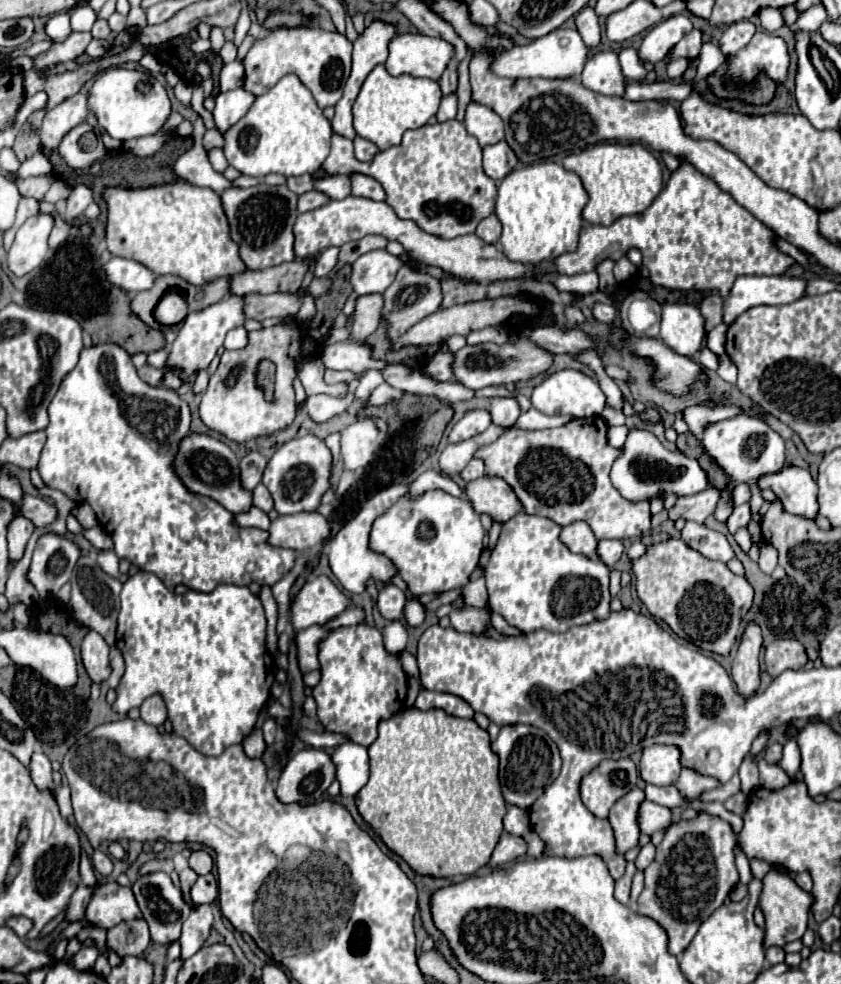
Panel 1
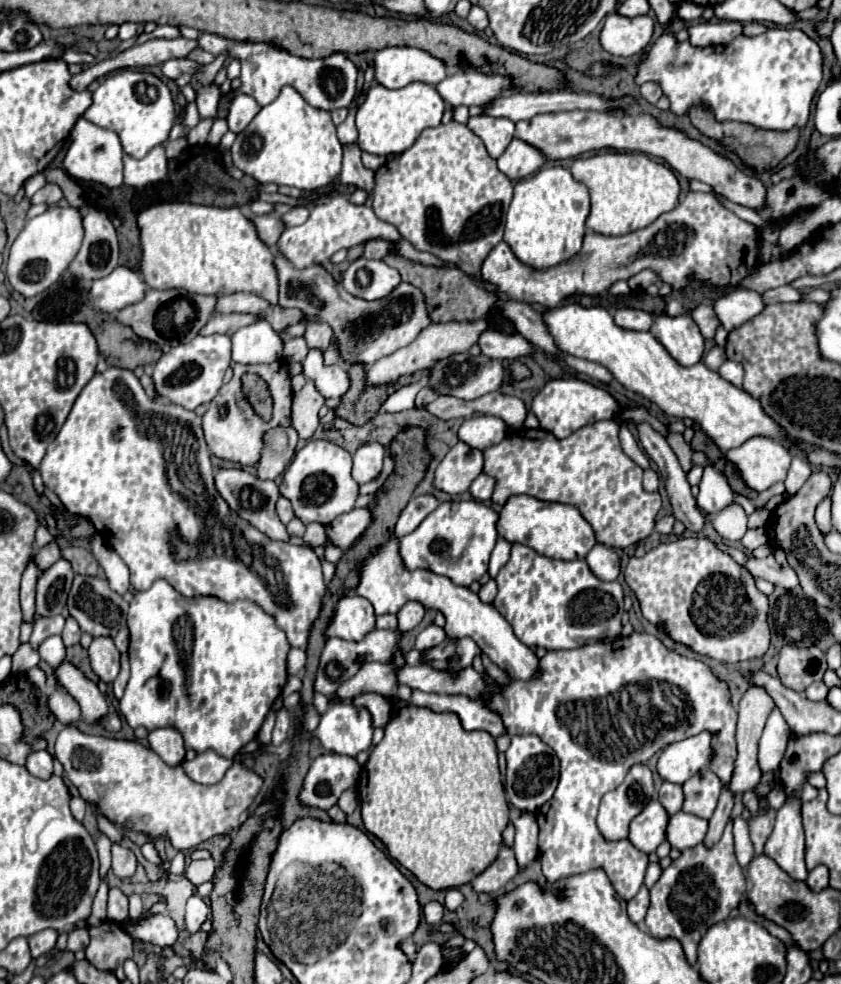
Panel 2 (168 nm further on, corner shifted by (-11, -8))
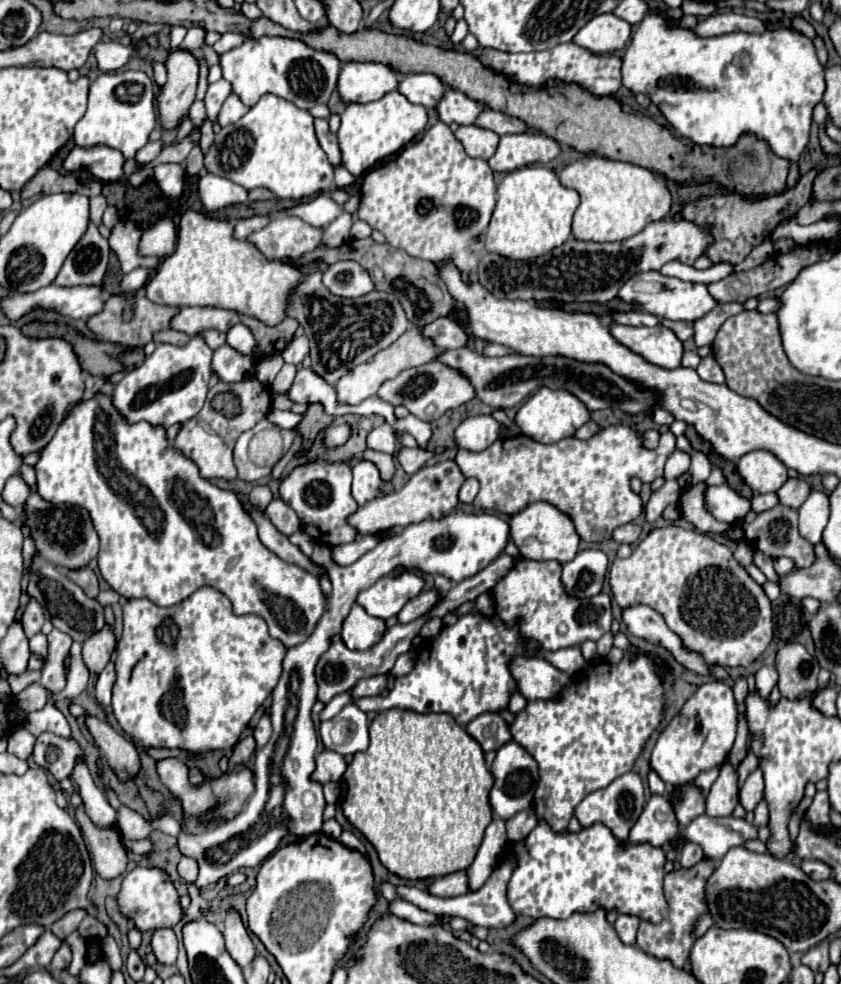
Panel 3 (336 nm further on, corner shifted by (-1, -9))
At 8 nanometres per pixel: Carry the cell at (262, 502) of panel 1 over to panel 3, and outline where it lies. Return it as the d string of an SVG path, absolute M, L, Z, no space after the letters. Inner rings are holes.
M275 498L275 500L267 506L265 514L267 514L267 518L273 522L273 526L275 526L281 534L285 534L285 536L289 536L289 534L293 534L293 532L297 532L297 530L301 528L301 522L297 520L297 514L295 514L281 498Z

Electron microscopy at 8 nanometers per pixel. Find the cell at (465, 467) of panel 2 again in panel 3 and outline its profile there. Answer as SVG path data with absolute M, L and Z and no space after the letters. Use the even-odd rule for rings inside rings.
M447 460L435 466L425 466L421 468L417 474L411 476L411 480L397 492L375 498L371 502L367 502L365 506L361 506L353 516L349 516L349 522L357 528L359 534L373 534L377 530L383 528L405 528L409 524L417 524L421 520L427 518L441 518L441 516L449 516L449 512L455 512L459 500L457 500L457 492L461 488L461 484L465 482L459 466L455 464L455 460Z

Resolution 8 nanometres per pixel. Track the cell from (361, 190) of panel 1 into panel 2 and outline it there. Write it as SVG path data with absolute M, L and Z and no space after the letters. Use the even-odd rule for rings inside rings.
M357 145L343 147L343 169L339 175L341 183L355 185L357 189L363 189L369 193L365 205L371 207L371 191L375 189L375 173L361 163L361 149Z

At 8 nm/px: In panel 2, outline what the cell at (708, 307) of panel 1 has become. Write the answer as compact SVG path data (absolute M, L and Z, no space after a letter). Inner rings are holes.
M699 305L697 309L693 309L691 317L699 325L699 329L701 329L705 339L713 339L715 337L715 331L719 327L719 319L715 319L713 305Z

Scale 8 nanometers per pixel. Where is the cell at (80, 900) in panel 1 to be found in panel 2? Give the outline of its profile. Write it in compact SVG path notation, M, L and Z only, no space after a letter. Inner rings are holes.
M73 927L69 931L69 941L67 941L67 949L69 951L85 949L87 943L89 943L89 929L87 927Z

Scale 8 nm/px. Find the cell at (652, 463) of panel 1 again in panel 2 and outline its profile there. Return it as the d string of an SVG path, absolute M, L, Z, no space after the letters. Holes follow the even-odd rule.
M705 465L703 477L699 483L699 495L697 495L697 505L705 513L717 513L723 507L733 503L733 491L727 483L727 479L715 471L711 465Z

